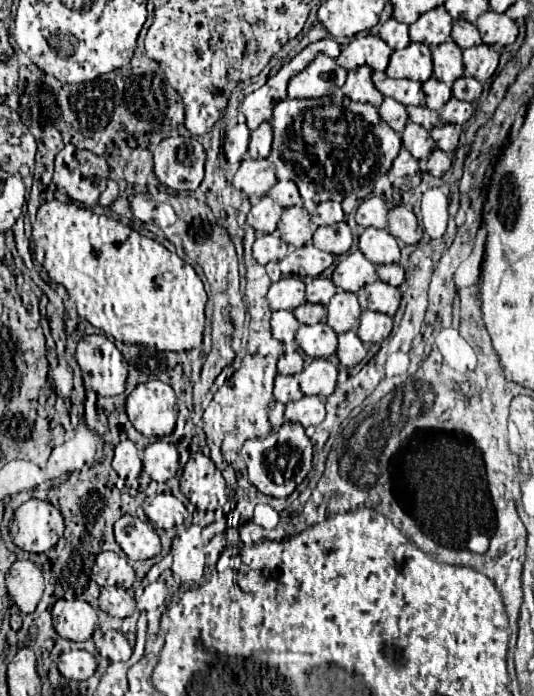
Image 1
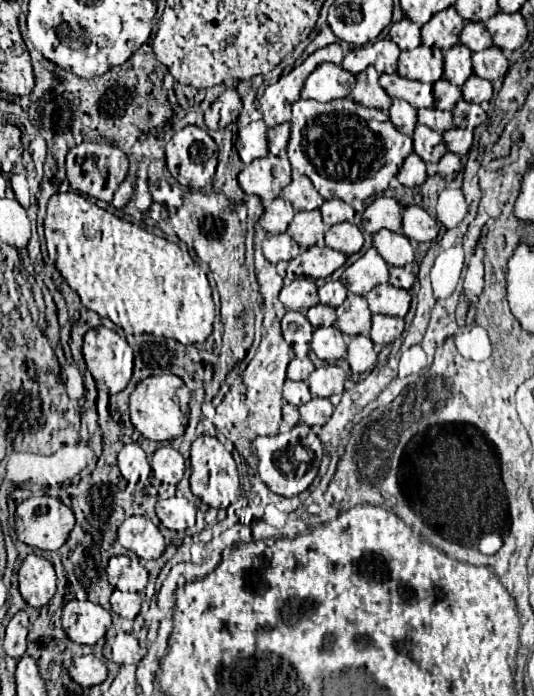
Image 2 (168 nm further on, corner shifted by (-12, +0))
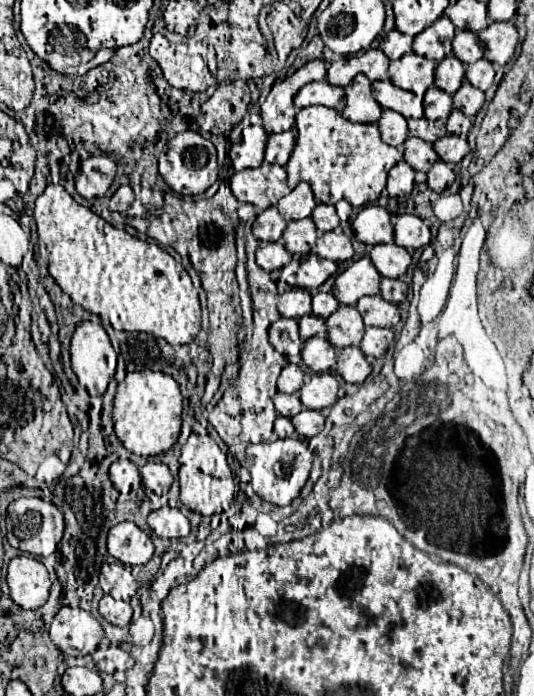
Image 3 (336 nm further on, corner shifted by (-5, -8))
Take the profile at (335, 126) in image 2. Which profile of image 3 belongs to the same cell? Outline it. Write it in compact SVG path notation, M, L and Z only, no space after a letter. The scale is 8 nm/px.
M309 106L297 112L297 142L287 164L289 188L303 180L311 184L317 202L337 204L343 198L351 206L365 206L379 198L387 172L401 158L401 148L381 140L377 124L353 124L333 108Z

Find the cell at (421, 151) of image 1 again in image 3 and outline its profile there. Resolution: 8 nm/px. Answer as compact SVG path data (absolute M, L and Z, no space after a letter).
M407 138L403 144L403 156L405 162L409 166L413 166L413 170L421 170L421 172L429 172L429 168L437 162L437 152L433 150L431 144L423 142L421 138Z

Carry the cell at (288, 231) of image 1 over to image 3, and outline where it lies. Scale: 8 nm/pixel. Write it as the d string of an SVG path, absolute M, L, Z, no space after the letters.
M311 218L293 220L287 224L287 228L283 232L285 248L295 256L309 254L311 248L315 246L315 240L317 240L317 228Z

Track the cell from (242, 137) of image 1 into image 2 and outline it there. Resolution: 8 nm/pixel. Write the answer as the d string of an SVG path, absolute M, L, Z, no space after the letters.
M256 120L256 122L250 122L248 126L240 128L238 140L236 140L236 150L244 164L250 164L252 160L268 154L264 120Z

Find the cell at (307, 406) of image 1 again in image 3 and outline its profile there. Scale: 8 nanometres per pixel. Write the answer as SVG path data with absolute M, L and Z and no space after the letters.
M303 408L297 416L291 418L295 430L299 436L303 438L313 438L315 434L319 434L325 426L325 418L321 412L317 410L309 410L309 408Z

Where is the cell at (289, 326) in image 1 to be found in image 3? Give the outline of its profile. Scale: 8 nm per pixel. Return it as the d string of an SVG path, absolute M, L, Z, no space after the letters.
M279 318L277 322L273 322L269 326L269 342L285 358L289 358L289 360L297 358L299 352L301 352L301 348L303 348L303 340L299 338L297 320Z

